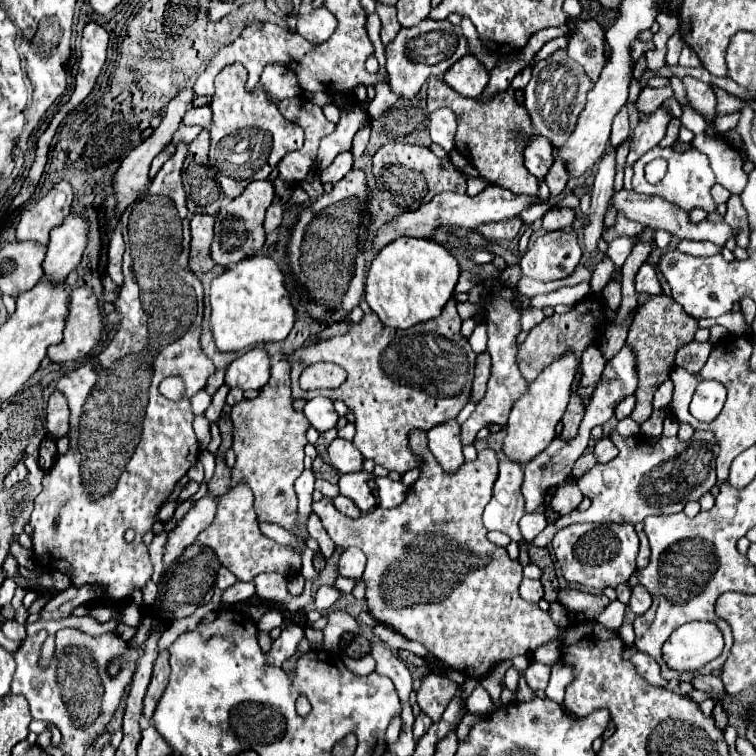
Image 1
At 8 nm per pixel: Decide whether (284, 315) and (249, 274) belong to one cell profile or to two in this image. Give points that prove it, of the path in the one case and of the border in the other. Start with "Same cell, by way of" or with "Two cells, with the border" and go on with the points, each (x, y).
Same cell, by way of (257, 293)

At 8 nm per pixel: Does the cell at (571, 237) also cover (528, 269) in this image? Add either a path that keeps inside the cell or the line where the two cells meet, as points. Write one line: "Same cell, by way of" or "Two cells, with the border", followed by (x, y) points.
Same cell, by way of (540, 263), (534, 272)

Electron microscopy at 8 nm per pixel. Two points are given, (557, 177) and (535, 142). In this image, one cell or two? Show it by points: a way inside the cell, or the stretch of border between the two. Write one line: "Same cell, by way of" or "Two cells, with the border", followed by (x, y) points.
Two cells, with the border (544, 180), (544, 177), (546, 177), (546, 175), (548, 174), (549, 168), (554, 164), (556, 157)

